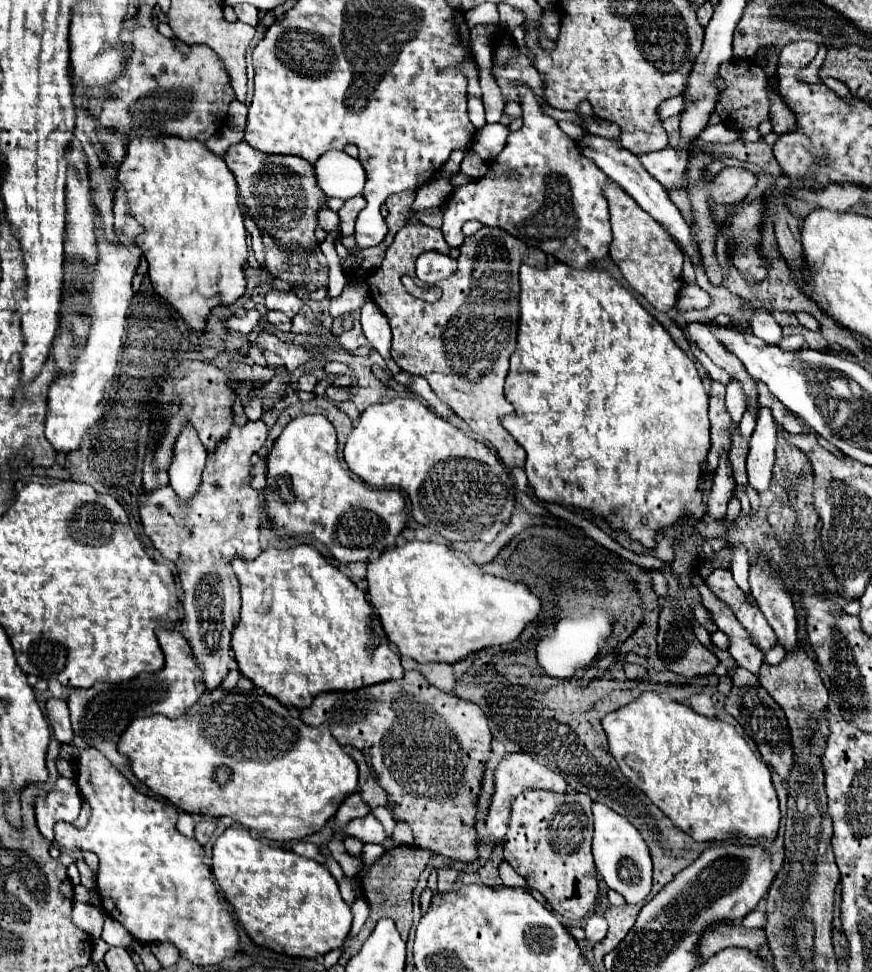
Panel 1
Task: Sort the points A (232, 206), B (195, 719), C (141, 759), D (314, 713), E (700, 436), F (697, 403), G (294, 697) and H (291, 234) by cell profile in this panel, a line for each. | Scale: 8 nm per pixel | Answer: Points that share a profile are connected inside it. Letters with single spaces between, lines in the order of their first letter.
A
B C
D
E F
G
H

